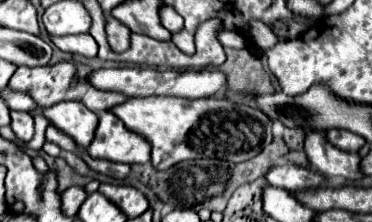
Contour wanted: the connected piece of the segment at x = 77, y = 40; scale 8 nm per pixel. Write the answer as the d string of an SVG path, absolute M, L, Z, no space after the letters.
M76 34L76 36L50 36L50 40L62 50L70 54L80 54L86 58L94 58L98 52L98 44L90 34Z

